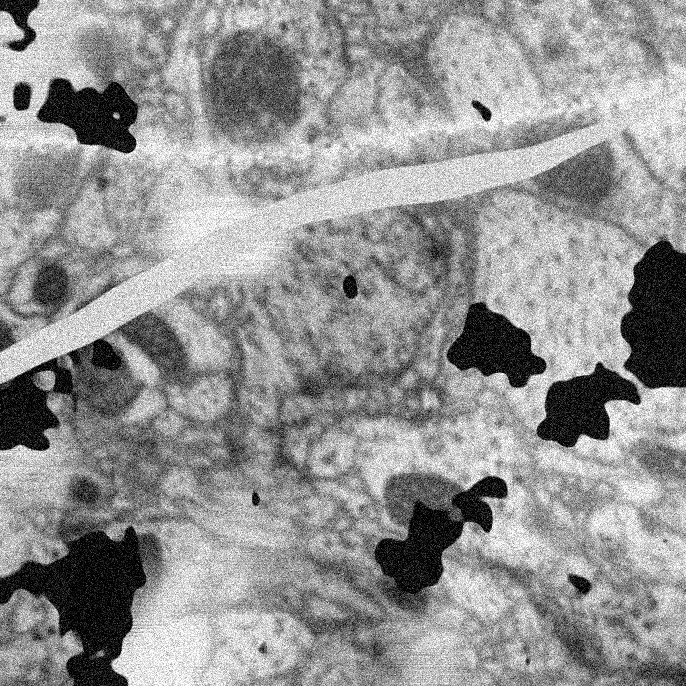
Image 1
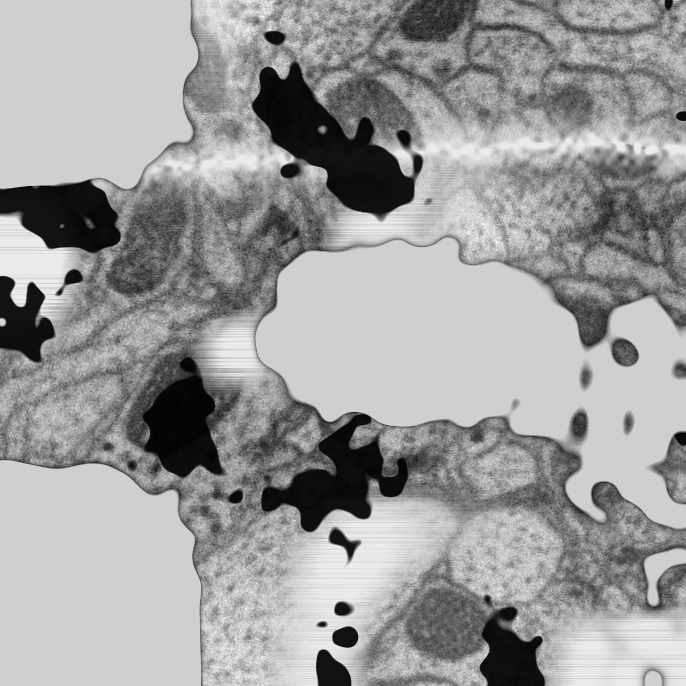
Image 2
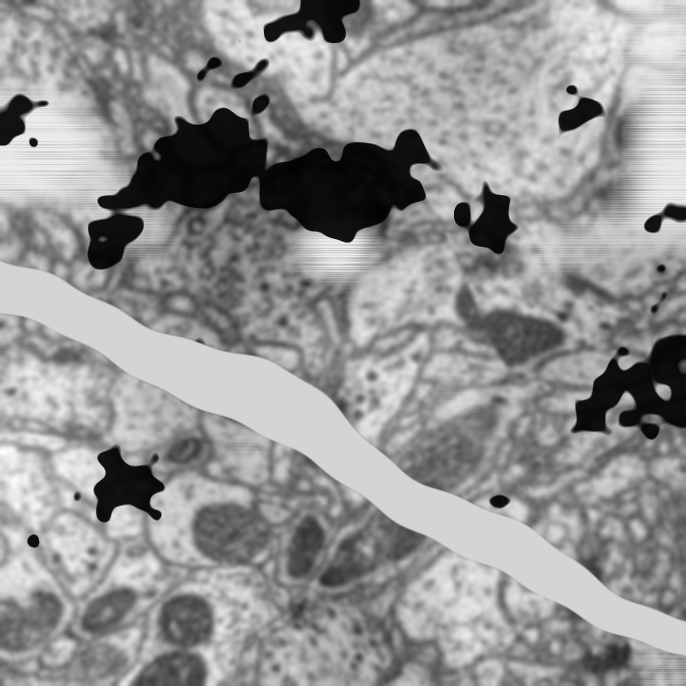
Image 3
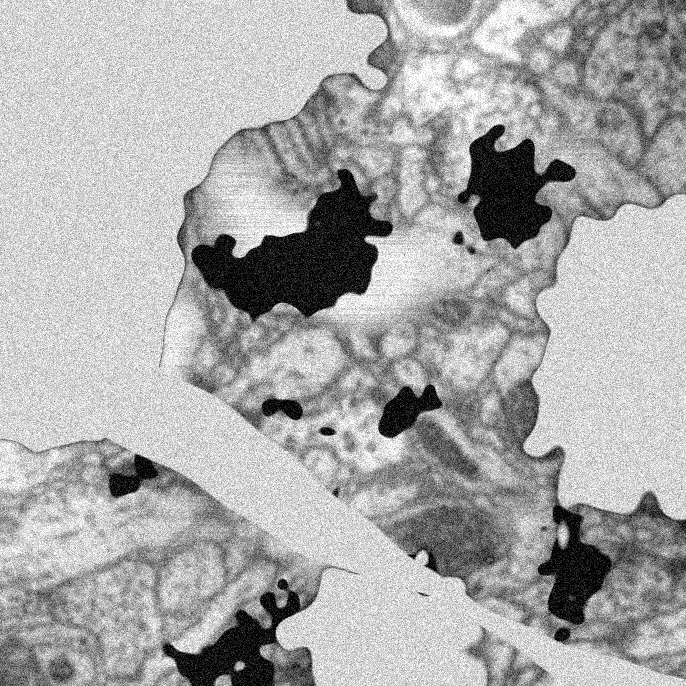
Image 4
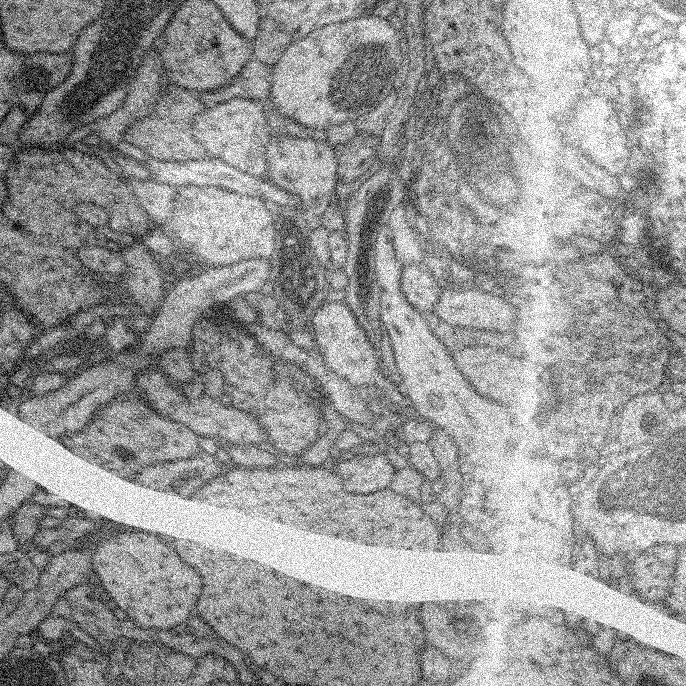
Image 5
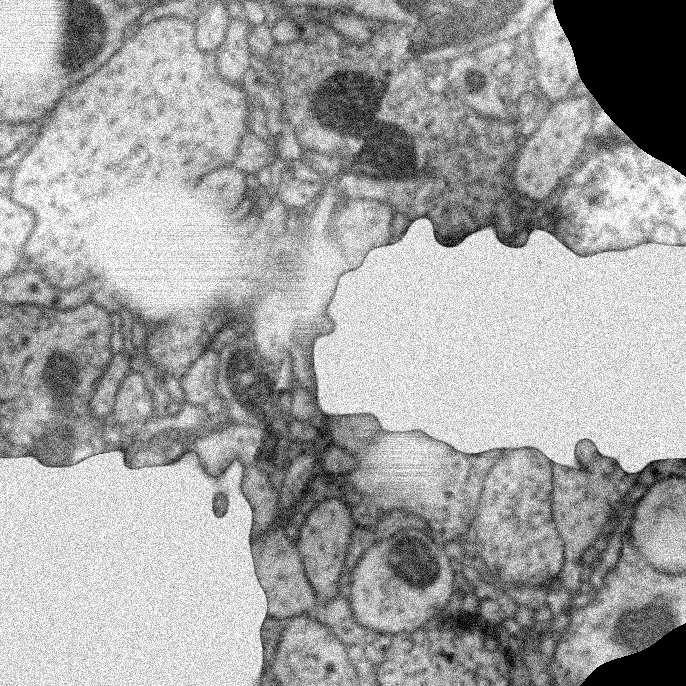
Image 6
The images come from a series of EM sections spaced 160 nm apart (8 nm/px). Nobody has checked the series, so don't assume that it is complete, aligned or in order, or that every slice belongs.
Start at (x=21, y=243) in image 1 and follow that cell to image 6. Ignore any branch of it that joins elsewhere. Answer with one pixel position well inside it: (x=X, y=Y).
(x=311, y=664)

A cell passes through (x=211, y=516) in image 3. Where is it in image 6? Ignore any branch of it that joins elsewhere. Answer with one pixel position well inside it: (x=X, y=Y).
(x=398, y=584)

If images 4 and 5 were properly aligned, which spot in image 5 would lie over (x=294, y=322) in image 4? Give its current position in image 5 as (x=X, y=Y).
(x=330, y=373)

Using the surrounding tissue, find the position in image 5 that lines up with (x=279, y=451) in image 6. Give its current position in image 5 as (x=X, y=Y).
(x=299, y=241)

